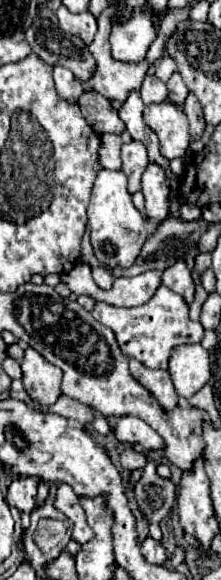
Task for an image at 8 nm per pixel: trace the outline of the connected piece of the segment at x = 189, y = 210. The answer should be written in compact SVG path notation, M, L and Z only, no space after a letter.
M183 202L180 208L180 217L186 221L196 220L201 217L201 209L195 204Z

